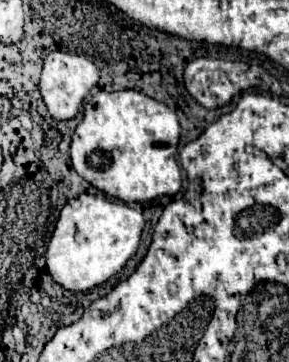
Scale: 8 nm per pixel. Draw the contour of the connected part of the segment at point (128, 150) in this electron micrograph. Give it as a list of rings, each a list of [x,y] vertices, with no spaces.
[[[99,91],[85,103],[83,121],[71,141],[73,169],[93,187],[125,203],[145,203],[181,189],[177,163],[179,143],[177,115],[165,105],[139,91]]]

